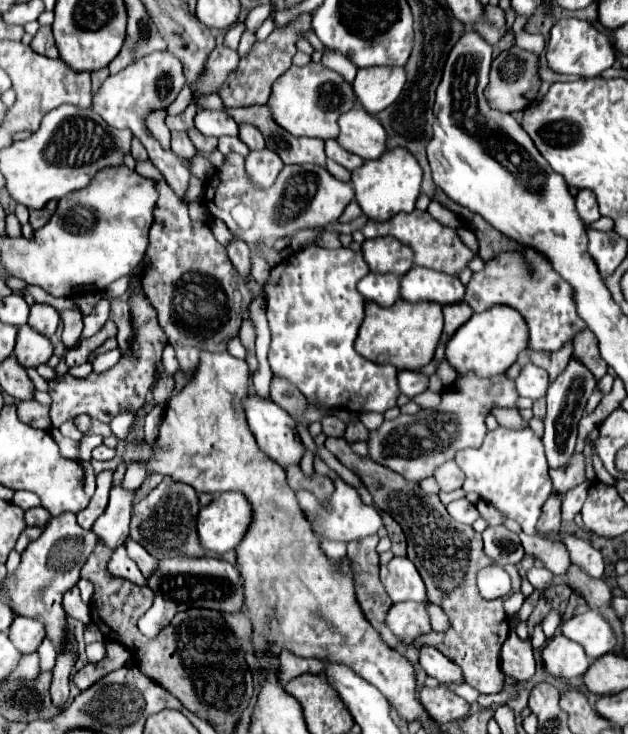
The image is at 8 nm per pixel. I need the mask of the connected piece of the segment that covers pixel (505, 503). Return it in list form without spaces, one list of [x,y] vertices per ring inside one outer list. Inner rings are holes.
[[[496,428],[486,434],[480,448],[472,448],[472,454],[456,454],[456,462],[466,474],[464,490],[478,492],[480,498],[496,506],[508,518],[522,524],[526,534],[536,536],[536,522],[540,518],[540,508],[552,492],[552,482],[548,476],[548,462],[544,460],[542,440],[530,430],[508,430]]]

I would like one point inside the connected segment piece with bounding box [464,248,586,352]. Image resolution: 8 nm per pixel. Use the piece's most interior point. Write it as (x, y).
(526, 282)

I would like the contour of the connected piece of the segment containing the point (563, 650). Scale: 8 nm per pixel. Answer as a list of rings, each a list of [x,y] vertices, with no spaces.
[[[556,634],[542,648],[542,666],[550,676],[574,678],[588,670],[590,658],[578,642]]]

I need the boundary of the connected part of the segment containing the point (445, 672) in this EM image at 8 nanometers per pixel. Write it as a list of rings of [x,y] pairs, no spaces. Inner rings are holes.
[[[432,646],[420,648],[420,666],[426,670],[428,676],[436,678],[442,684],[464,684],[460,666],[456,666],[456,662],[450,662],[450,658],[442,656]]]

